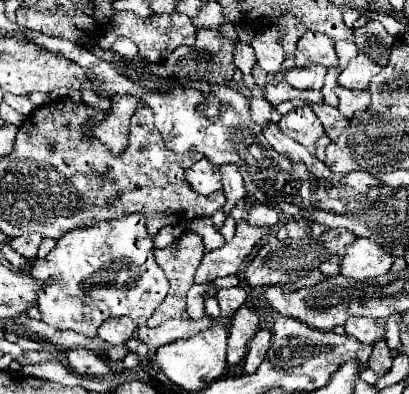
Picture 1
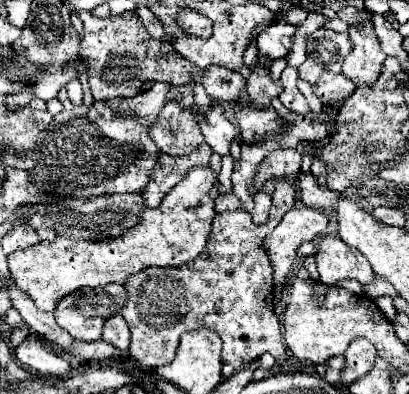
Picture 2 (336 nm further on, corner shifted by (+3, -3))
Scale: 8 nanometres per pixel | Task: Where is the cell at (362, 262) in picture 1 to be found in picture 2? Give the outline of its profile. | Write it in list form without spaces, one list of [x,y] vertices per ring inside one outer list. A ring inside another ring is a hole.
[[[323,238],[317,242],[317,268],[319,280],[327,286],[341,280],[357,280],[361,286],[367,286],[375,280],[375,274],[359,250],[347,246],[341,238]]]

